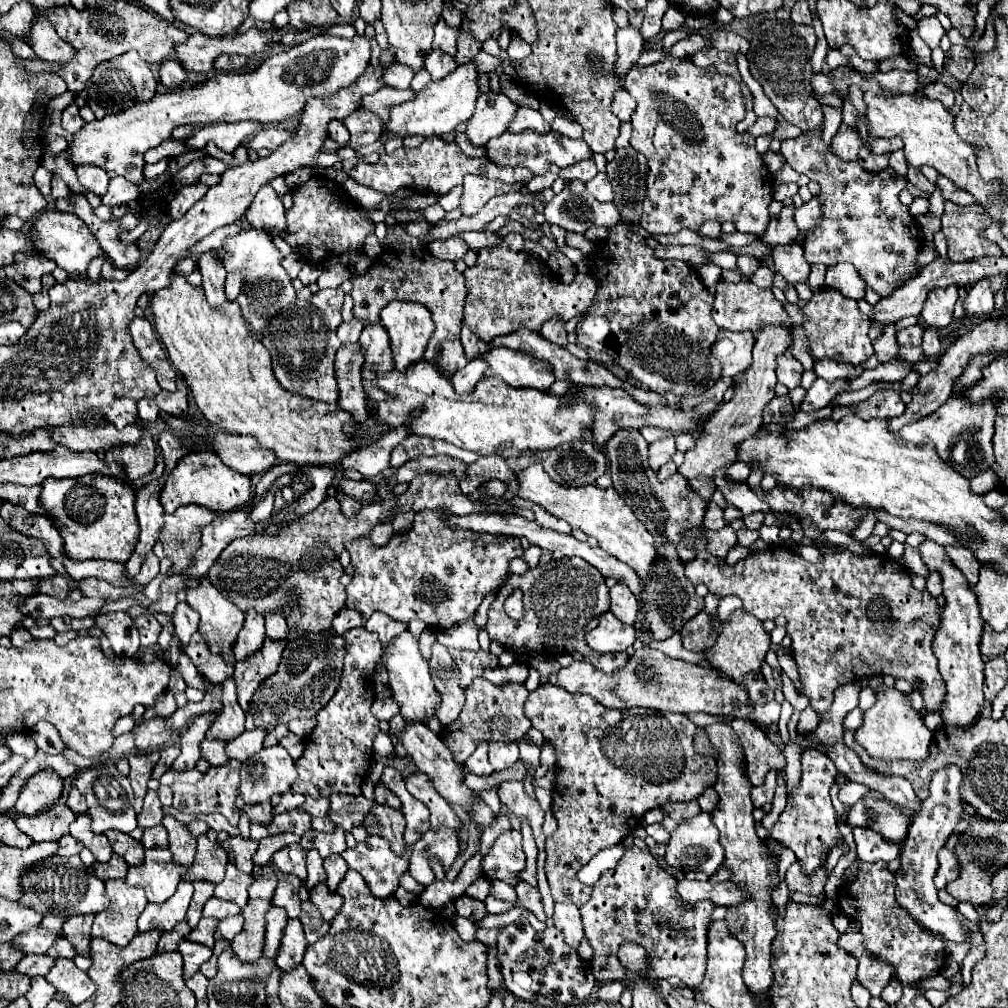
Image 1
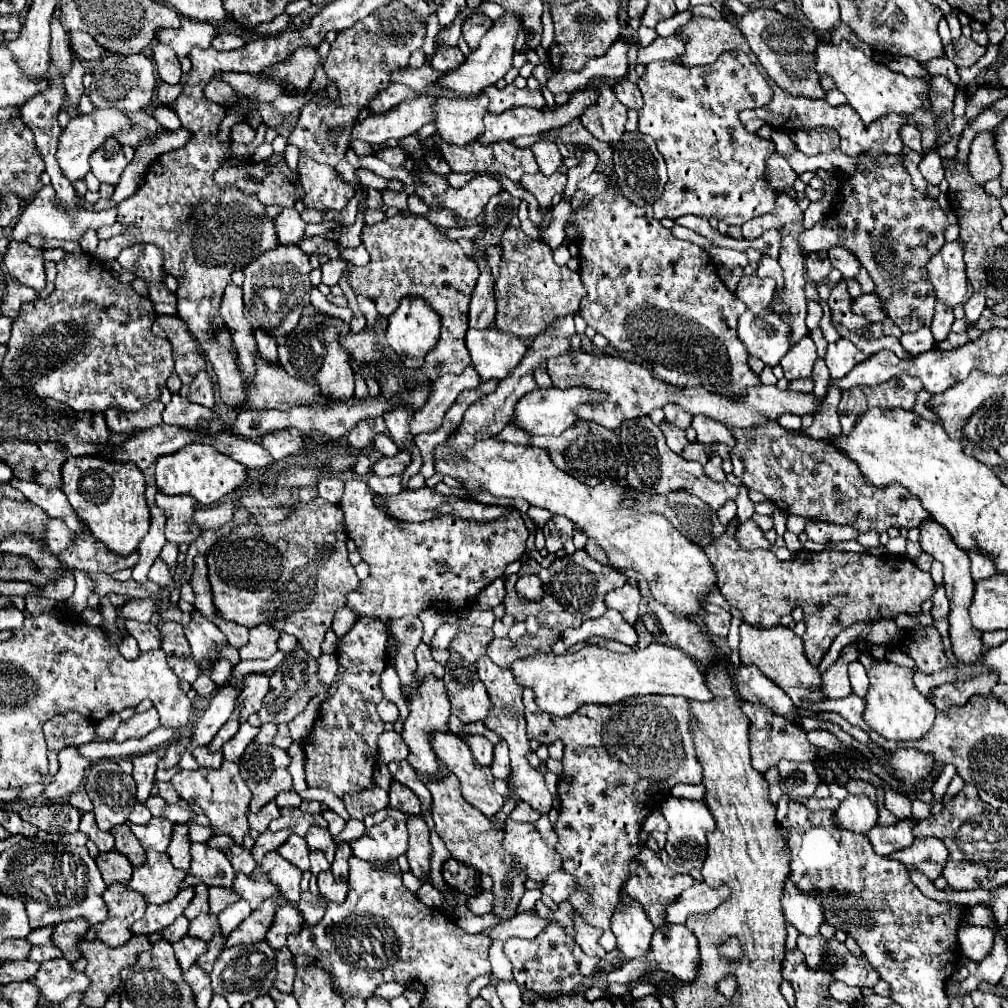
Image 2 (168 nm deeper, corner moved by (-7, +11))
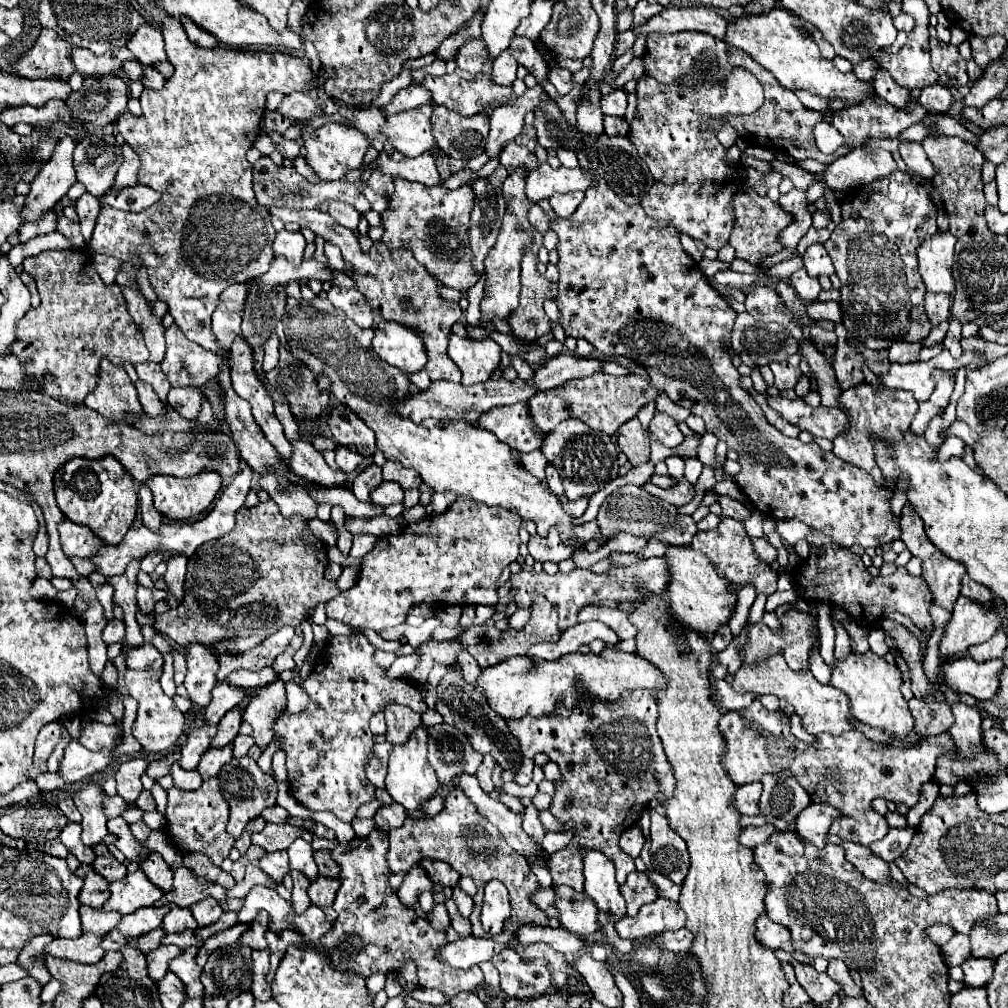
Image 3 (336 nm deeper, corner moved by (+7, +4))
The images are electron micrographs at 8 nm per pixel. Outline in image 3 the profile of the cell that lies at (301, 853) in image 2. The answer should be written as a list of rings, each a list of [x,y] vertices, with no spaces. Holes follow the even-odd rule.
[[[274,851],[274,853],[266,853],[260,861],[258,867],[276,883],[282,883],[284,875],[288,873],[288,855],[286,851]]]

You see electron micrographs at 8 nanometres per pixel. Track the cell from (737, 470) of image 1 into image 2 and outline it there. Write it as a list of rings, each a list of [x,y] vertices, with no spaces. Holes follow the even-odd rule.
[[[782,414],[777,420],[778,424],[784,428],[784,430],[794,430],[798,432],[800,430],[800,418],[798,416],[792,416],[792,414]]]

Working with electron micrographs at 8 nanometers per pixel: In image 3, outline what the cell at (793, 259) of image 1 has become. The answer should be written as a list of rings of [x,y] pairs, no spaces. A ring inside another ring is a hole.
[[[798,269],[798,271],[792,275],[790,283],[792,283],[796,295],[798,295],[802,301],[808,301],[808,303],[810,303],[810,301],[816,301],[816,299],[818,299],[818,293],[822,291],[818,279],[816,279],[816,277],[810,277],[810,275],[808,275],[806,271],[802,271],[802,269]]]

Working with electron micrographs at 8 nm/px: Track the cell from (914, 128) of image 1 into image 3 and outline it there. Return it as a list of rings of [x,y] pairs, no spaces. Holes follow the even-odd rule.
[[[772,9],[762,15],[744,15],[738,19],[728,19],[726,29],[726,43],[746,51],[754,61],[758,61],[762,67],[766,67],[782,87],[790,91],[806,89],[810,93],[816,93],[820,97],[832,97],[832,99],[846,99],[850,105],[864,101],[866,97],[872,97],[872,89],[868,83],[858,81],[854,73],[842,73],[836,69],[836,65],[828,59],[820,57],[820,51],[812,39],[812,35],[804,37],[800,33],[802,21],[788,13],[786,9]]]

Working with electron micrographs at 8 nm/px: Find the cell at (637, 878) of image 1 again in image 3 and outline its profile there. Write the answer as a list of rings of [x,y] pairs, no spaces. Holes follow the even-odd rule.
[[[634,871],[628,875],[626,883],[620,887],[620,893],[626,899],[630,917],[634,917],[644,903],[652,903],[654,899],[658,899],[658,891],[652,887],[646,873],[640,873],[640,871]]]

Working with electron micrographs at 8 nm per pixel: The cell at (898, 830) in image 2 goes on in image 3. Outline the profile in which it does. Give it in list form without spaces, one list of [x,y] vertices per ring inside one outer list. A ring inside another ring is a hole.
[[[902,827],[902,829],[890,829],[886,833],[886,837],[882,837],[880,841],[872,843],[870,849],[882,857],[884,861],[894,861],[896,857],[900,857],[906,847],[910,845],[910,839],[914,837],[914,829],[912,827]]]

